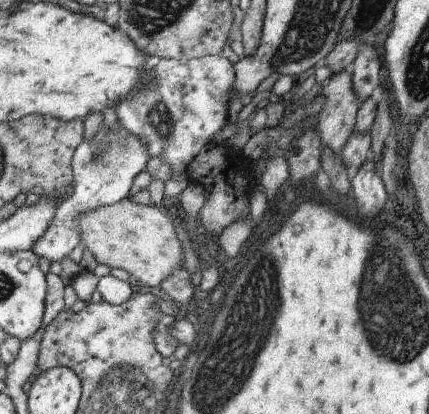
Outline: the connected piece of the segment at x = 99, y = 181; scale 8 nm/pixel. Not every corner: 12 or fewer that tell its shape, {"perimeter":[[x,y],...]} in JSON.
{"perimeter":[[120,123],[83,140],[72,194],[31,247],[60,262],[81,245],[81,216],[128,196],[145,146]]}

